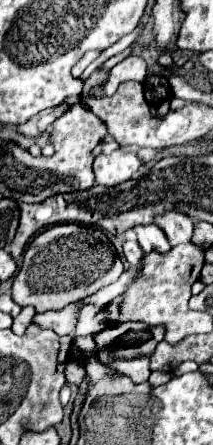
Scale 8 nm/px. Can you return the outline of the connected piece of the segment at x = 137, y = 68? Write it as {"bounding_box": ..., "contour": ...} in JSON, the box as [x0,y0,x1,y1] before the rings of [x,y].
{"bounding_box":[91,56,149,98],"contour":[[[127,56],[125,60],[121,60],[117,66],[113,66],[109,70],[109,76],[107,76],[107,82],[99,84],[99,86],[93,86],[91,88],[91,96],[93,98],[103,98],[103,96],[111,96],[115,94],[117,86],[121,82],[127,82],[127,80],[135,80],[135,82],[145,82],[149,76],[147,72],[147,64],[141,56]]]}

